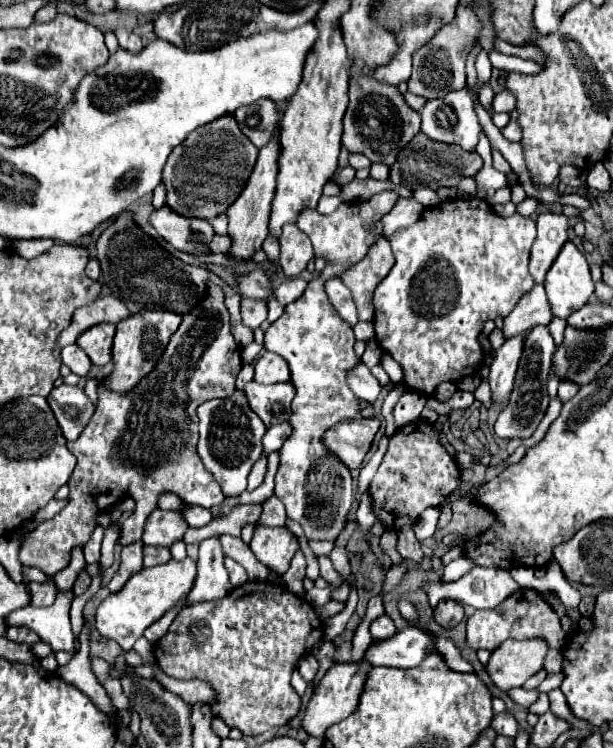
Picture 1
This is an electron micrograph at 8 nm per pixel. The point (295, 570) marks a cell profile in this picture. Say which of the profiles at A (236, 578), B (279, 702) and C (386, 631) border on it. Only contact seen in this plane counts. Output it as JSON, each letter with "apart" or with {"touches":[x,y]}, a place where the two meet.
{"A":"apart","B":{"touches":[290,591]},"C":"apart"}

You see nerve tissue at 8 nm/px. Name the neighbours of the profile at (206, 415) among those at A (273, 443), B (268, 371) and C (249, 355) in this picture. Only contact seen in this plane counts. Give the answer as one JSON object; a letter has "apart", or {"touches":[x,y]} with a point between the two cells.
{"A":{"touches":[262,440]},"B":"apart","C":"apart"}

